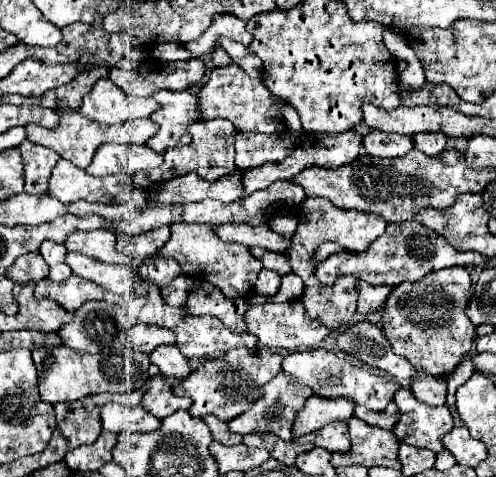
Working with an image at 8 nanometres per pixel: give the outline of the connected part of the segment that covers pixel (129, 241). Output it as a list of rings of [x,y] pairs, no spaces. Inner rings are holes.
[[[160,226],[158,230],[150,230],[150,234],[116,234],[116,248],[130,258],[148,258],[158,252],[170,238],[170,228]]]

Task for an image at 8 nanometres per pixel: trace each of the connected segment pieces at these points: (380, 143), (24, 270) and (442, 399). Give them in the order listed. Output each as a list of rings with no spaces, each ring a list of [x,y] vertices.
[[[372,130],[370,134],[364,136],[364,150],[370,156],[380,156],[380,158],[396,158],[404,156],[414,148],[414,142],[410,136],[400,136],[400,134],[386,134]]]
[[[38,252],[34,254],[26,254],[26,256],[20,256],[14,264],[12,264],[12,280],[18,282],[18,284],[24,284],[24,282],[36,282],[40,278],[46,278],[48,276],[48,264],[40,258]]]
[[[420,372],[412,382],[412,394],[416,400],[428,406],[444,406],[446,404],[446,380],[436,380],[430,374]]]

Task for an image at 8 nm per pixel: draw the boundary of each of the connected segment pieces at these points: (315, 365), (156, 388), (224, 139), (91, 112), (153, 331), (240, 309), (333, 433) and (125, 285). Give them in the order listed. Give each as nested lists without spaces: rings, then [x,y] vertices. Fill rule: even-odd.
[[[326,348],[292,352],[284,358],[282,370],[284,370],[286,376],[296,378],[296,382],[302,382],[304,386],[310,386],[314,390],[314,394],[320,396],[320,398],[330,398],[330,400],[346,398],[346,400],[354,402],[356,406],[366,406],[368,410],[374,410],[374,412],[384,410],[392,402],[394,392],[400,388],[388,376],[372,374],[364,368],[358,368],[358,366],[338,358],[332,350],[326,350]]]
[[[156,374],[150,378],[150,386],[144,392],[140,404],[150,410],[150,414],[154,414],[156,418],[166,418],[170,414],[174,414],[176,410],[188,410],[192,406],[192,400],[186,396],[176,396],[172,392],[170,386],[166,386],[166,380]]]
[[[212,118],[212,120],[198,120],[190,126],[190,134],[192,141],[190,144],[182,147],[168,148],[164,154],[164,162],[162,166],[158,166],[156,170],[150,172],[140,172],[136,178],[140,178],[140,188],[148,188],[152,182],[158,180],[170,180],[176,176],[184,176],[188,172],[196,172],[200,174],[204,180],[218,180],[220,176],[232,174],[236,170],[234,164],[234,136],[236,136],[236,128],[224,120],[224,118]]]
[[[102,78],[94,84],[92,92],[84,96],[80,114],[100,122],[100,124],[120,124],[132,118],[150,116],[158,110],[158,102],[154,98],[138,98],[118,90],[110,78]]]
[[[138,324],[132,328],[132,350],[150,354],[162,344],[174,344],[176,338],[170,330],[162,326],[150,326],[150,324]]]
[[[196,284],[196,288],[190,292],[190,298],[186,302],[186,310],[194,316],[204,316],[204,314],[216,316],[234,332],[246,330],[244,314],[248,310],[248,300],[226,298],[224,294],[220,294],[218,288],[206,290],[204,284]]]
[[[330,422],[330,426],[324,426],[322,430],[300,436],[298,442],[300,444],[314,442],[314,446],[326,448],[328,452],[346,452],[346,450],[350,450],[348,424],[346,422]]]
[[[68,252],[66,264],[72,268],[74,274],[96,282],[114,294],[122,294],[134,286],[134,270],[130,266],[104,264],[78,252]]]

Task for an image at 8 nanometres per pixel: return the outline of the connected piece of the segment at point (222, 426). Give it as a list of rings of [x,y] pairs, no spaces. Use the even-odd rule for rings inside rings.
[[[212,414],[206,416],[206,418],[202,418],[202,420],[204,420],[206,426],[210,428],[210,432],[212,432],[212,436],[214,436],[216,442],[222,442],[224,446],[232,446],[232,444],[240,444],[240,442],[242,442],[242,436],[240,436],[240,434],[232,434],[232,432],[228,430],[226,422],[214,418]]]

